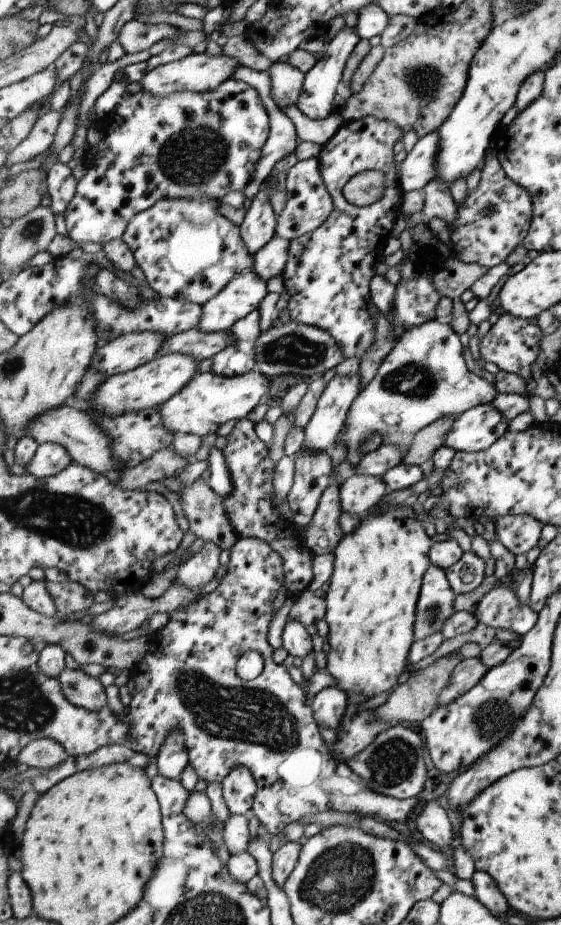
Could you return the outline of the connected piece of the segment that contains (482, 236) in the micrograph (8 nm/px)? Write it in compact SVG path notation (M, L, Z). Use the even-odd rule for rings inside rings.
M495 146L488 151L481 171L479 184L468 191L462 205L458 206L459 218L455 219L452 227L448 227L459 259L490 269L505 262L517 248L523 246L534 220L534 201L526 188L507 176L495 154Z

